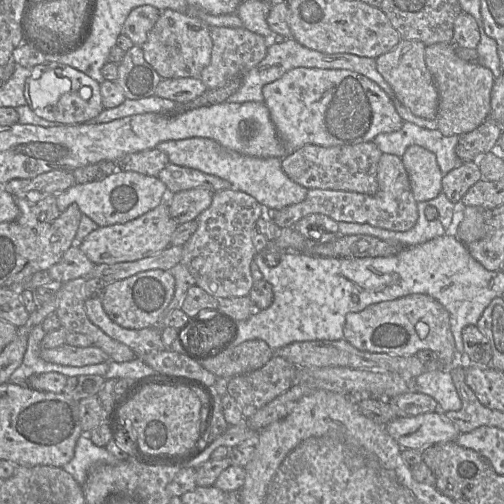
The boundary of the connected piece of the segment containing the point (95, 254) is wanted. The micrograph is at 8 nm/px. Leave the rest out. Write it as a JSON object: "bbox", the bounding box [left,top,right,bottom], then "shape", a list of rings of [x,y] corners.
{"bbox":[77,200,178,265],"shape":[[[165,200],[134,220],[123,224],[98,227],[77,244],[94,265],[132,262],[155,255],[167,248],[177,227],[178,225],[169,215],[169,206]]]}

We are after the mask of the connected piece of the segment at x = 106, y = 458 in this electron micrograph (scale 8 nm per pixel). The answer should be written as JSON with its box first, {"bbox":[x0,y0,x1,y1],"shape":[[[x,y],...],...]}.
{"bbox":[62,433,120,486],"shape":[[[82,433],[75,445],[74,456],[62,469],[69,473],[81,486],[86,482],[94,465],[115,465],[120,462],[105,447],[98,447]]]}

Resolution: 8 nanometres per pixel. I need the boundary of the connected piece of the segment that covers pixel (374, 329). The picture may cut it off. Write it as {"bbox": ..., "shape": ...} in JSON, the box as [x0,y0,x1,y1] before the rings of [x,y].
{"bbox":[343,294,455,367],"shape":[[[409,294],[370,304],[360,312],[349,312],[345,317],[343,334],[344,340],[368,352],[410,356],[419,350],[432,350],[440,367],[449,367],[455,352],[449,312],[438,300],[426,294]]]}

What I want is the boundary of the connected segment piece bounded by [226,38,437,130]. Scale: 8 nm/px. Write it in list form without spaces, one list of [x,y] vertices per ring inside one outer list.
[[[286,38],[282,43],[269,42],[267,54],[265,58],[257,64],[255,67],[250,69],[242,77],[242,84],[240,88],[226,100],[230,103],[244,103],[244,102],[258,102],[263,103],[264,97],[262,89],[266,84],[274,82],[281,78],[286,72],[298,68],[319,68],[319,69],[346,69],[354,71],[361,75],[366,76],[370,80],[374,81],[391,99],[393,105],[403,119],[404,122],[413,123],[419,127],[426,129],[437,129],[436,119],[427,120],[420,118],[412,114],[396,97],[391,86],[385,81],[383,76],[378,72],[376,66],[376,60],[369,57],[360,57],[354,54],[339,53],[339,54],[325,54],[312,49],[309,49],[293,38]]]

